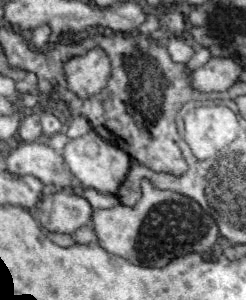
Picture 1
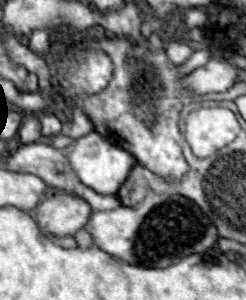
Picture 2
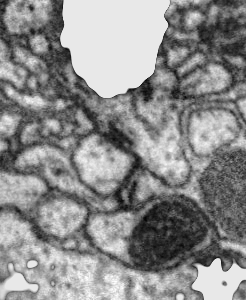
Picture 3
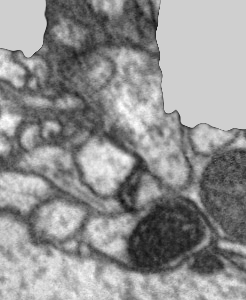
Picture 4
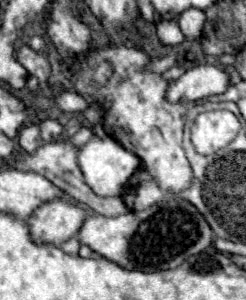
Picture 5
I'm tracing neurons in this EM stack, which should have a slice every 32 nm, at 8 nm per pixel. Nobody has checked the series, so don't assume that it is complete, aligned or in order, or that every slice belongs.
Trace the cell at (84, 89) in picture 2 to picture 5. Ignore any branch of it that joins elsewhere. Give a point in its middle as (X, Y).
(101, 76)

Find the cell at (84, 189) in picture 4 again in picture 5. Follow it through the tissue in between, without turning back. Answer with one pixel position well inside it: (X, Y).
(57, 162)

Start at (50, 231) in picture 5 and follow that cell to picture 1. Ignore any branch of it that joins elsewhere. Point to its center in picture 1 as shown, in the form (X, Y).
(63, 213)

